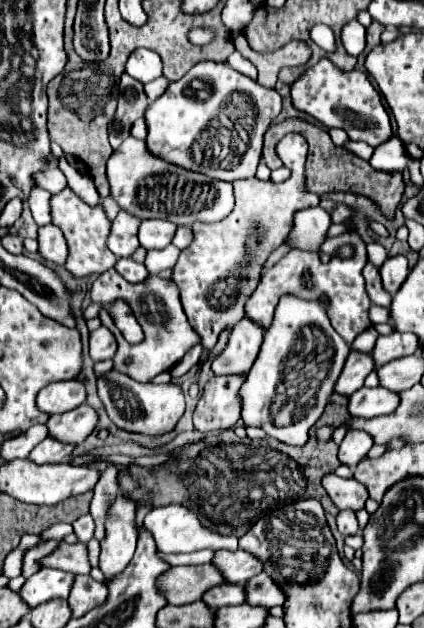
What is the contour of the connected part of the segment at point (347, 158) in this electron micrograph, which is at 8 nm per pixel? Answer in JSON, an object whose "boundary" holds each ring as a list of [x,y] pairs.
{"boundary":[[[271,126],[265,132],[265,146],[263,146],[263,160],[271,170],[283,166],[281,158],[275,152],[275,146],[281,140],[281,136],[285,136],[287,132],[299,132],[309,142],[309,156],[307,156],[307,190],[309,192],[315,192],[319,196],[325,194],[325,192],[357,192],[357,194],[365,194],[365,196],[373,198],[389,218],[393,218],[393,210],[397,208],[397,204],[399,204],[399,200],[403,196],[403,190],[405,190],[405,182],[403,182],[401,172],[389,174],[389,172],[375,170],[369,162],[361,160],[359,156],[351,154],[349,150],[343,150],[343,148],[335,146],[331,142],[331,138],[327,136],[327,132],[323,128],[319,128],[319,126]]]}

